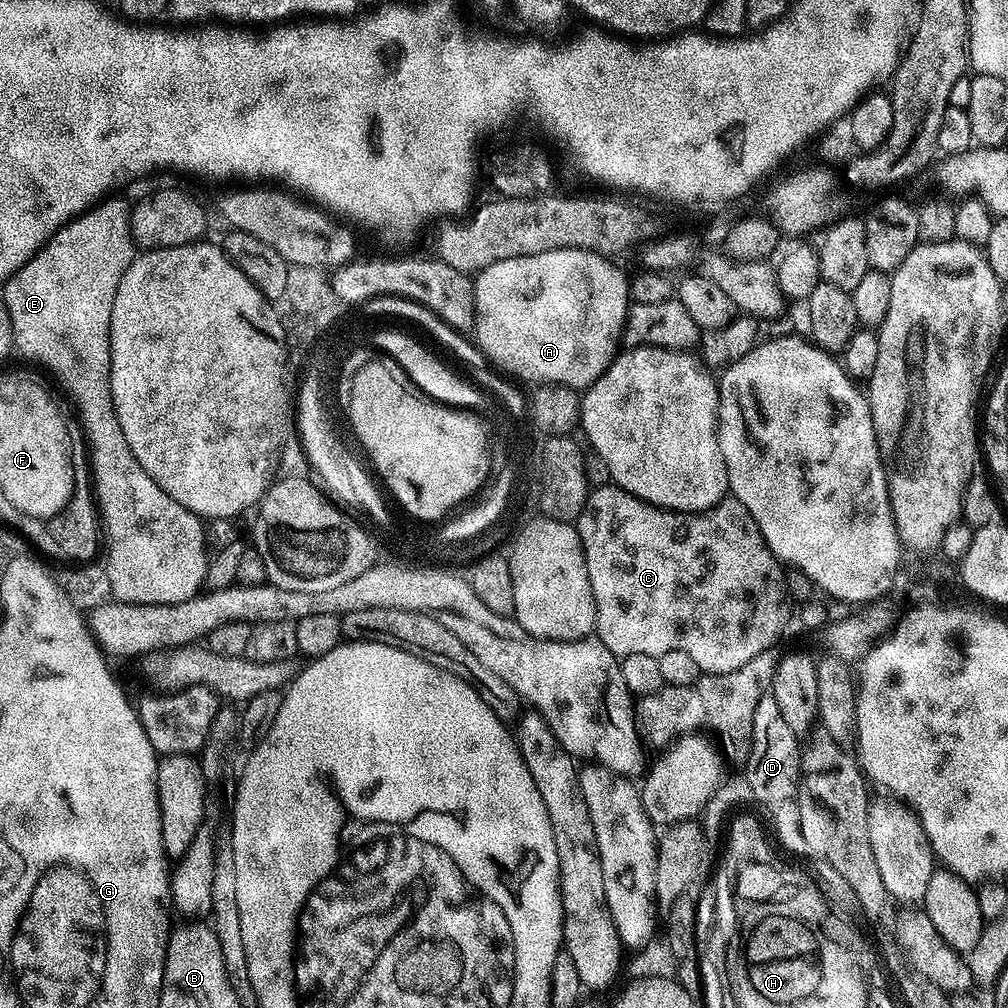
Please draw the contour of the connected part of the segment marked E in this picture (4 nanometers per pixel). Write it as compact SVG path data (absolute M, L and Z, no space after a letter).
M120 198L107 199L71 220L65 228L58 229L36 256L3 284L2 303L10 310L15 351L33 365L49 368L72 395L80 411L80 424L88 435L88 448L92 451L90 480L94 485L94 499L106 533L107 580L111 595L121 604L177 604L192 599L205 587L210 559L204 554L206 528L201 517L174 502L174 498L138 466L138 458L134 458L130 446L126 446L126 434L122 434L122 426L118 426L108 381L110 310L114 294L118 294L118 282L122 282L122 274L126 274L138 249L132 242L128 225L129 205L116 199Z

